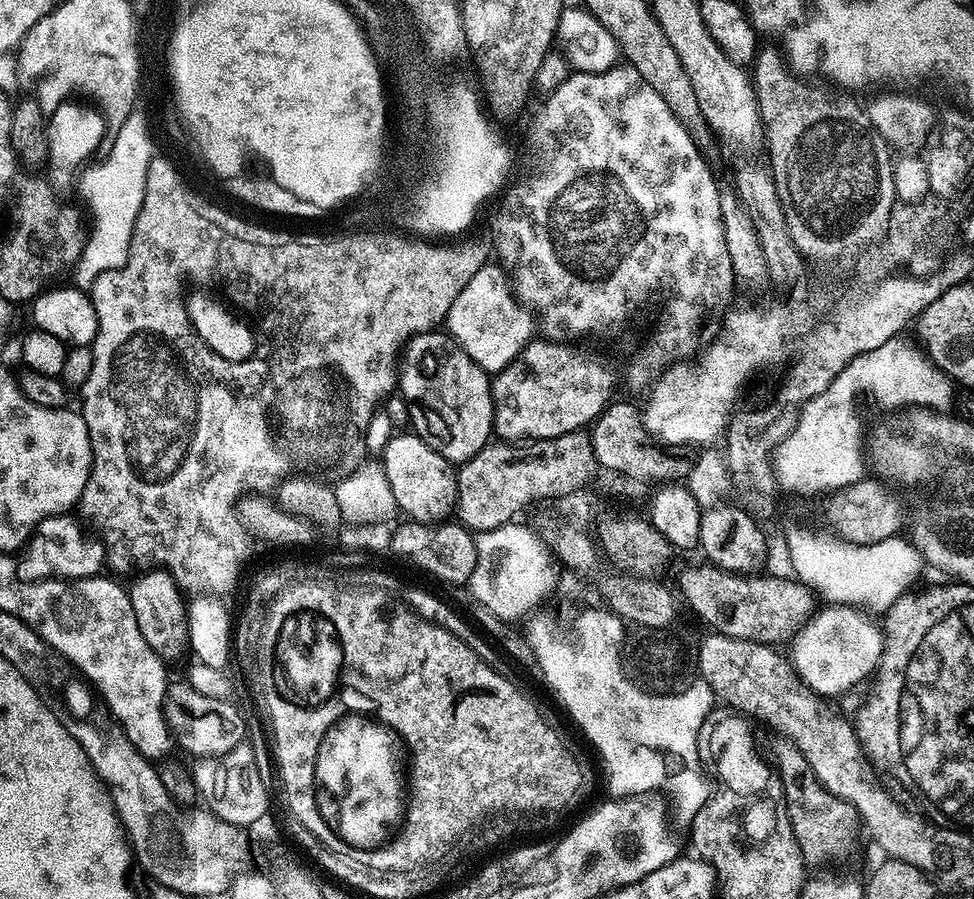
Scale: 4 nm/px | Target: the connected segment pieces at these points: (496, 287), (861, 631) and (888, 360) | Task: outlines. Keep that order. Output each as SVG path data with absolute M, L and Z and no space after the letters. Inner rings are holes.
M489 262L462 286L448 310L447 335L456 345L489 374L500 372L515 356L520 355L533 337L534 320L516 299L506 276L495 263Z
M828 604L824 608L810 616L805 624L808 656L794 660L794 667L806 687L826 698L850 689L860 677L869 677L875 671L884 649L884 633L879 625L865 623L857 607ZM852 646L860 646L860 654L852 654Z
M896 343L883 344L872 351L856 356L850 362L854 368L860 368L870 381L867 385L867 393L872 394L890 410L915 406L927 407L941 414L949 413L954 402L954 390L956 391L953 381L943 374L933 374L932 366L919 356L917 347L915 350L912 346Z

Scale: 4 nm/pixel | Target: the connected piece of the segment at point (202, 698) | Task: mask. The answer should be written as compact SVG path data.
M188 682L169 683L164 691L163 709L164 721L173 741L181 744L186 751L193 752L196 758L223 754L245 739L244 720L232 702L200 694Z

